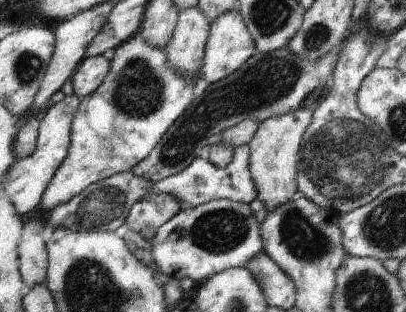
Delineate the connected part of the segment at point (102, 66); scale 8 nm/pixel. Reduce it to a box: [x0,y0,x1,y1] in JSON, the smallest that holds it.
[70,55,110,99]

